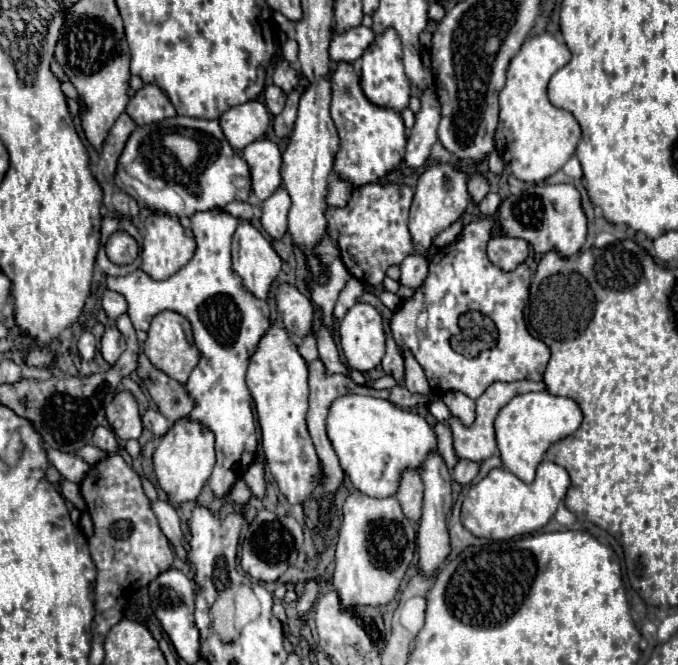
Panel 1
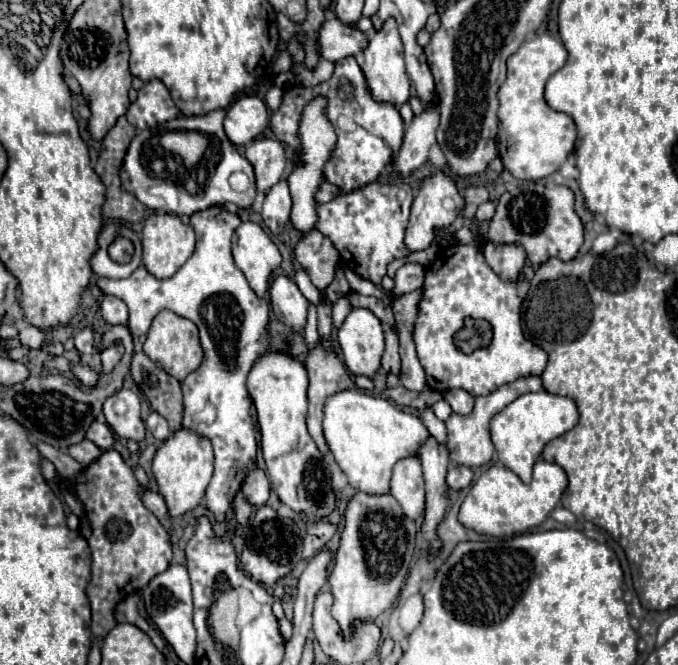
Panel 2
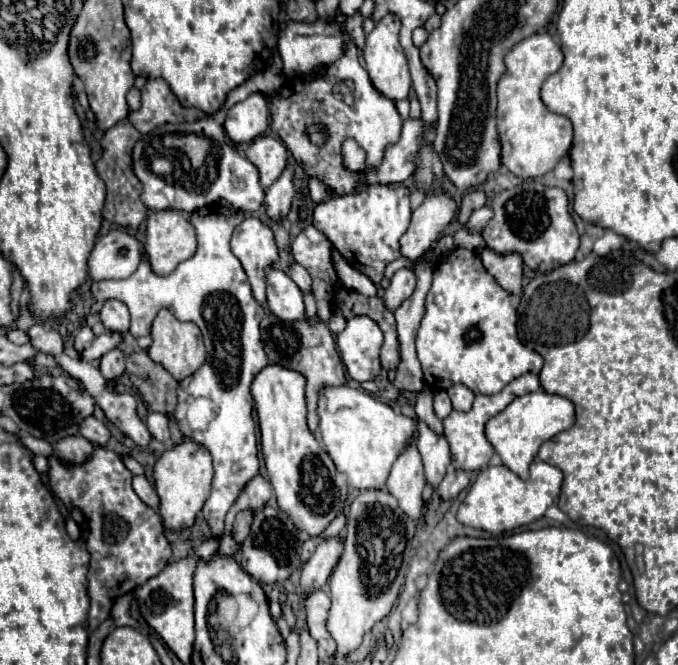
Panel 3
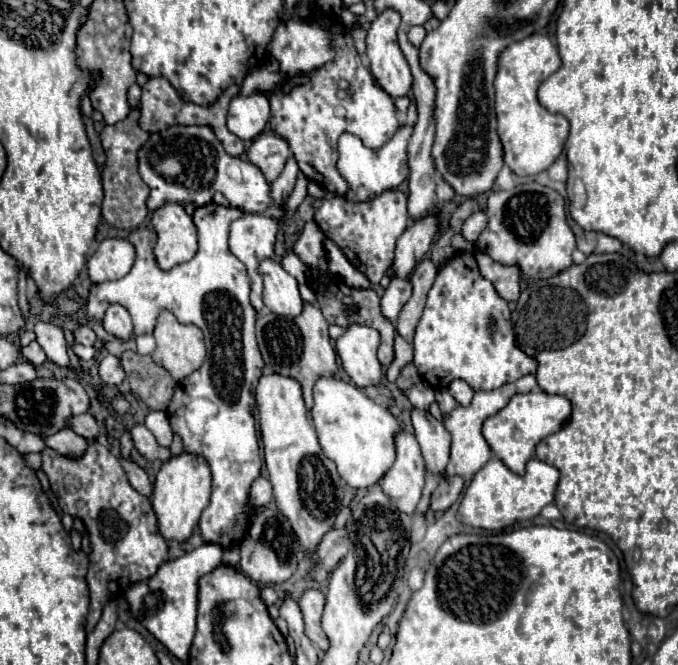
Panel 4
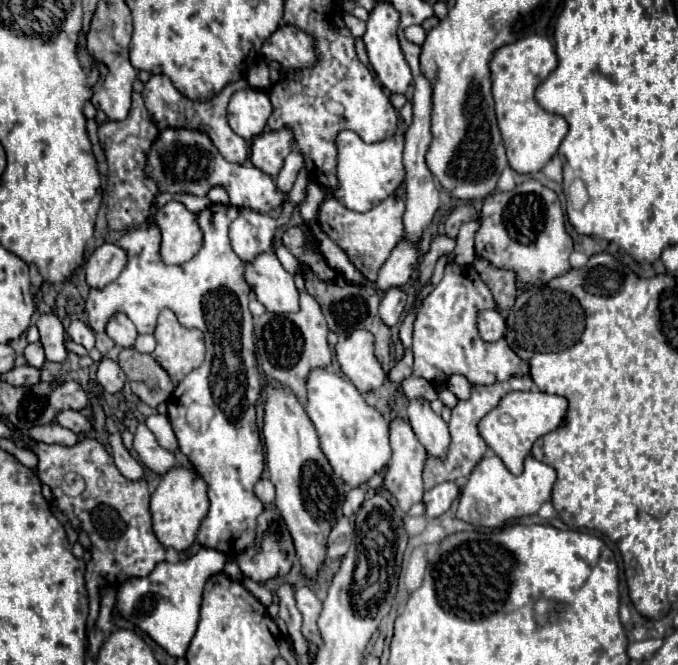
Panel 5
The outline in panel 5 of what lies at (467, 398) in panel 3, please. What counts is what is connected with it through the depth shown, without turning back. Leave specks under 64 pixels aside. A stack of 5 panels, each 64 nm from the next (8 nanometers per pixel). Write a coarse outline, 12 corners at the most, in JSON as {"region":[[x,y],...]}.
{"region":[[452,374],[448,378],[448,390],[460,400],[470,396],[472,384],[466,376]]}

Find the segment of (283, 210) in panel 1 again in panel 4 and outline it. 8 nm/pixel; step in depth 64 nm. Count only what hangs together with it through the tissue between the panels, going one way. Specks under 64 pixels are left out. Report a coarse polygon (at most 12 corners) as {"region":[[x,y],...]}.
{"region":[[288,158],[282,174],[272,182],[274,202],[286,202],[300,168]]}

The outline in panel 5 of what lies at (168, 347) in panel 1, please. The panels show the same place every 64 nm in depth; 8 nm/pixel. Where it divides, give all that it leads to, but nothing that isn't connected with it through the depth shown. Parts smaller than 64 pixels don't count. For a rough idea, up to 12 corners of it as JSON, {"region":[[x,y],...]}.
{"region":[[168,308],[152,358],[174,386],[204,362],[204,334]]}

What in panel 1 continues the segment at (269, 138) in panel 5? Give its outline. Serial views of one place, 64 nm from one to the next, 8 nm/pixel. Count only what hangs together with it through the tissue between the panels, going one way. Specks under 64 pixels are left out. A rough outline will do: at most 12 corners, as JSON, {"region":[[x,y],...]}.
{"region":[[268,138],[244,148],[256,198],[282,184],[282,154]]}

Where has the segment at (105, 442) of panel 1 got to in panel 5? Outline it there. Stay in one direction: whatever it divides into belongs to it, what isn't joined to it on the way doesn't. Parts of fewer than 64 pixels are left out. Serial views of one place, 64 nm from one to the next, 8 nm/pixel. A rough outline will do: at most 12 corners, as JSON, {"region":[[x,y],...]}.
{"region":[[64,410],[56,422],[76,434],[90,422],[76,410]]}

